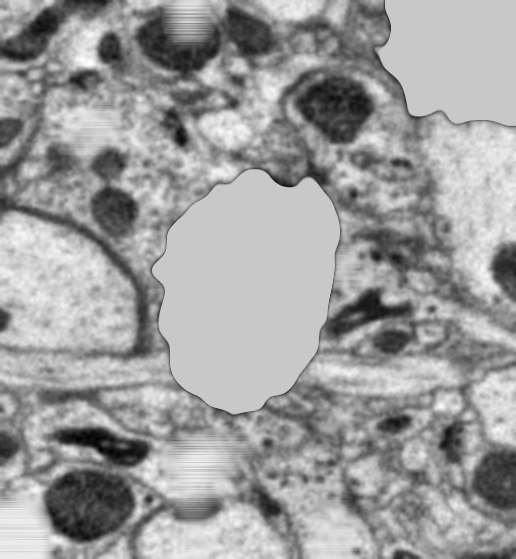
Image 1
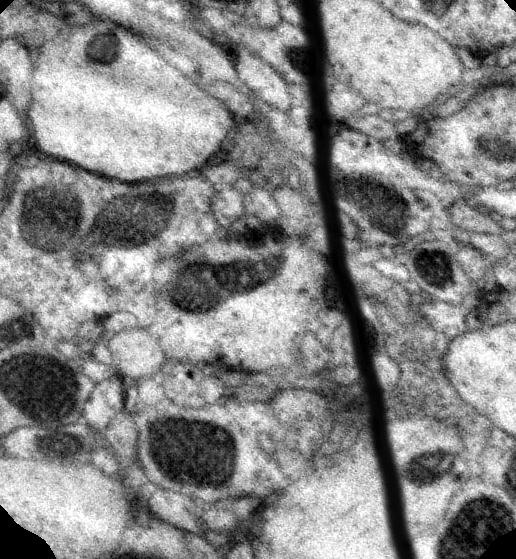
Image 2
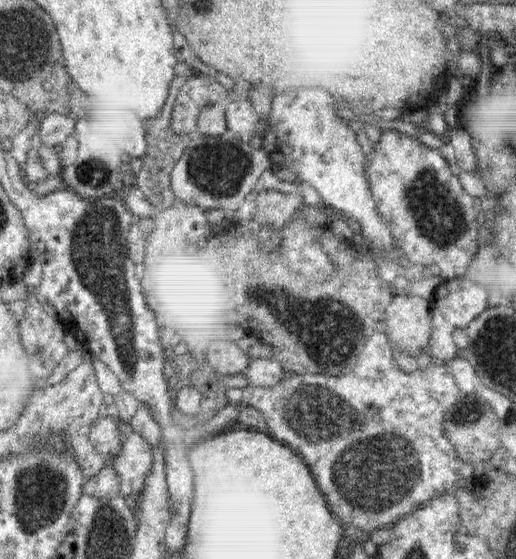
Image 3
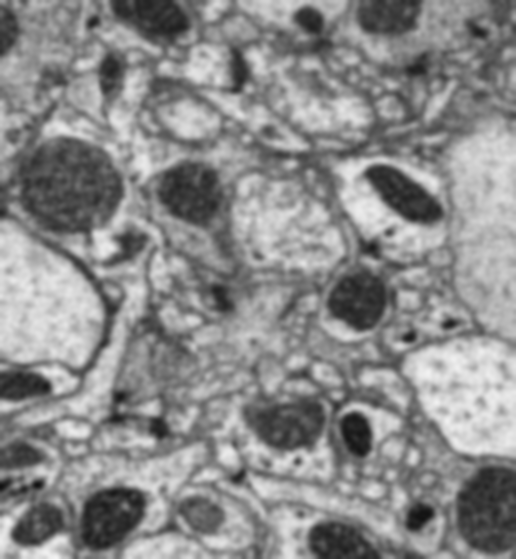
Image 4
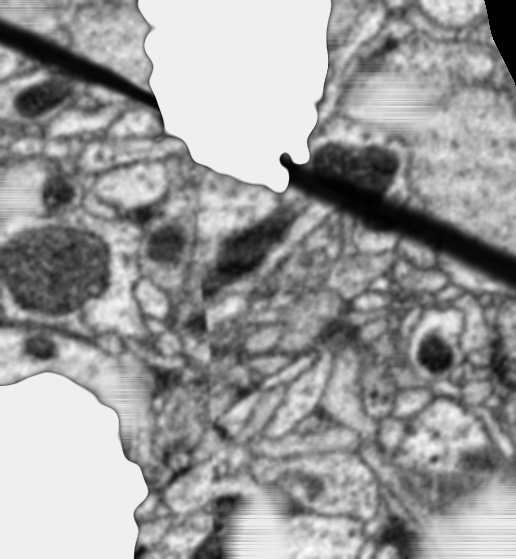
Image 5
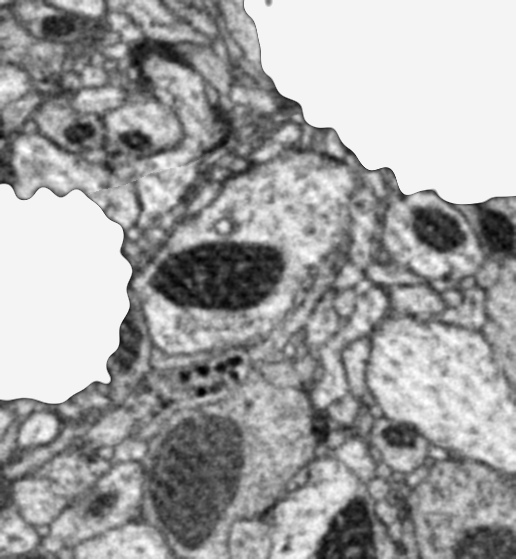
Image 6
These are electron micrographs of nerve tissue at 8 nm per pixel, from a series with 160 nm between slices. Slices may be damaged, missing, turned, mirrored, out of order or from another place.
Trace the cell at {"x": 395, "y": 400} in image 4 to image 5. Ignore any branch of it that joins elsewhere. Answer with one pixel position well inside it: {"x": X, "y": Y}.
{"x": 408, "y": 276}

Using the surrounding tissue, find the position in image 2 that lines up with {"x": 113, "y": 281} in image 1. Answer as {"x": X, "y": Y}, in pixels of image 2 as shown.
{"x": 175, "y": 172}

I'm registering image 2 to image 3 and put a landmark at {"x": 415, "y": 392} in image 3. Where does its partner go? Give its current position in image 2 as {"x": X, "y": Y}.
{"x": 80, "y": 298}

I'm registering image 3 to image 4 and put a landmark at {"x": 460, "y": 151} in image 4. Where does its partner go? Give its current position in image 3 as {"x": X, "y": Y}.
{"x": 362, "y": 67}

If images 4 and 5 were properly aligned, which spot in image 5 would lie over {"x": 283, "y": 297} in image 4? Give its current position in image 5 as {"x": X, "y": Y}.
{"x": 314, "y": 247}

